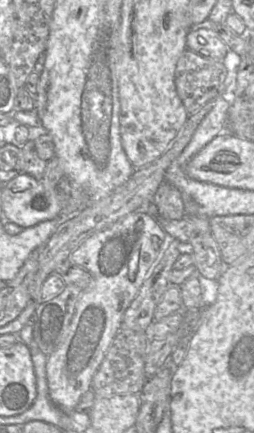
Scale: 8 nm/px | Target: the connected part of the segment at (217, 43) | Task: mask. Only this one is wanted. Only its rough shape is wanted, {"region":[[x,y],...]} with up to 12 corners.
{"region":[[208,19],[193,26],[186,46],[204,58],[224,60],[229,47]]}

